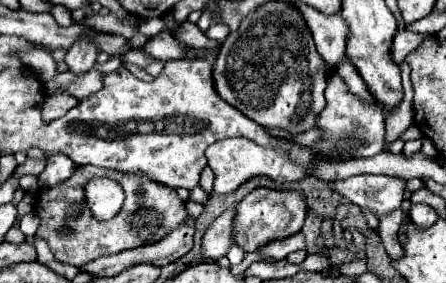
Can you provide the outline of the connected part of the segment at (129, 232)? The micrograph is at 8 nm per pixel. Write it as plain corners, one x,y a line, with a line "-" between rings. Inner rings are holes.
90,165
78,167
66,183
44,189
40,193
42,195
38,197
36,213
42,219
42,223
36,235
48,241
58,261
74,267
80,267
82,263
88,263
102,255
114,255
126,249
156,243
176,227
186,225
190,221
184,201
178,197
176,191
166,191
166,187
158,187
158,183
150,183
150,179
142,179
140,175
118,175
118,171
106,171
104,167
90,167
-
94,177
114,179
116,183
122,185
126,193
120,213
108,221
94,219
94,215
86,207
86,199
82,197
86,183
-
138,191
142,191
142,203
138,203
-
64,229
70,229
72,237
64,237
62,235

